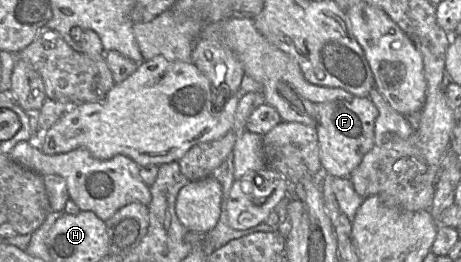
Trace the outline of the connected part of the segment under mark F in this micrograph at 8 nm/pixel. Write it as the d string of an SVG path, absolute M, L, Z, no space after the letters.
M228 18L205 24L201 37L218 39L236 54L244 73L263 86L265 103L277 110L283 122L299 122L315 128L319 158L325 173L349 178L373 148L378 110L370 99L354 96L340 88L317 86L306 81L298 64L257 31L253 18Z

